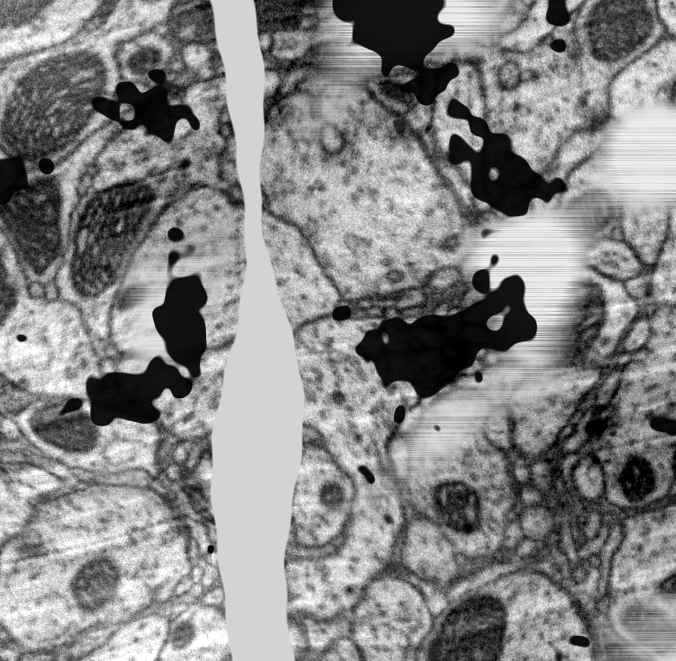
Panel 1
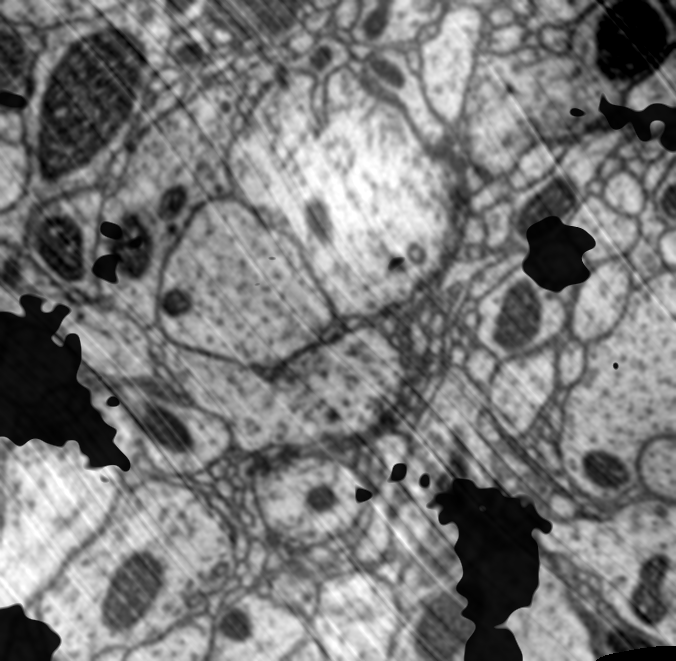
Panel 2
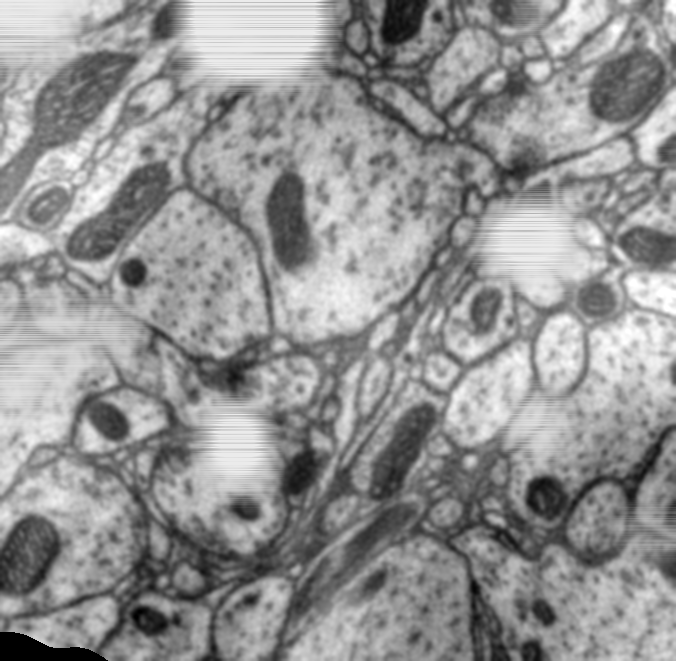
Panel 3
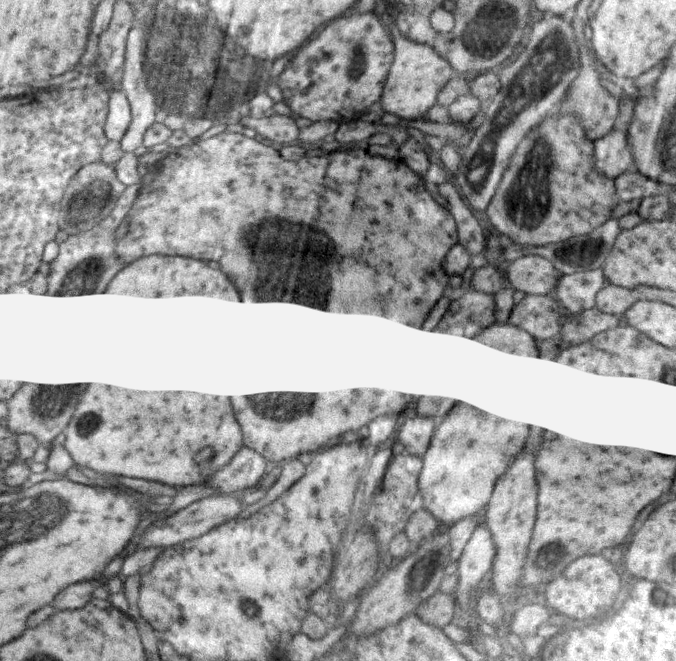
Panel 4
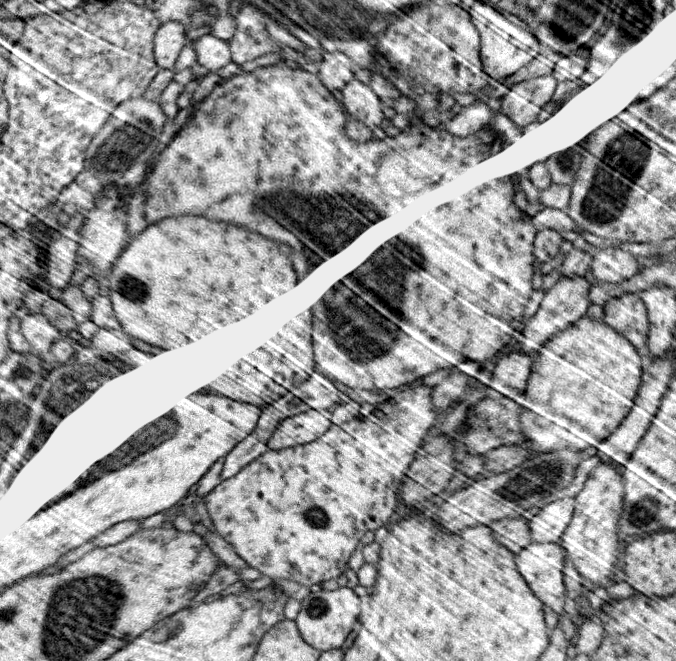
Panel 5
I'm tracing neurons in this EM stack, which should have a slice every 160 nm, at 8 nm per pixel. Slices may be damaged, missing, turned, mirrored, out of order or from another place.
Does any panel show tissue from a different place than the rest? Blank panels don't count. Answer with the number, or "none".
none

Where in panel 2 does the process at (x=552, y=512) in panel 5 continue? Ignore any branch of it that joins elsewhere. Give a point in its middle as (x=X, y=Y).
(x=570, y=362)

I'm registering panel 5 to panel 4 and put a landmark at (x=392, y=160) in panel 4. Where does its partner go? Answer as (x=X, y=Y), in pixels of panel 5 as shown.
(x=471, y=148)

